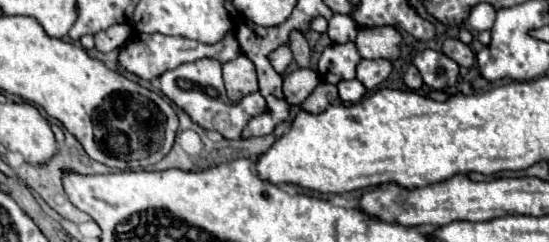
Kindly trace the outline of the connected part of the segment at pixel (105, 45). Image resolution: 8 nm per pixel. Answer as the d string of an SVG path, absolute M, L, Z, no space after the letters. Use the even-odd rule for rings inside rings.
M116 23L110 29L104 29L104 31L94 35L96 49L102 51L102 53L114 51L114 49L122 47L130 39L130 35L132 35L132 29L130 29L128 23Z

